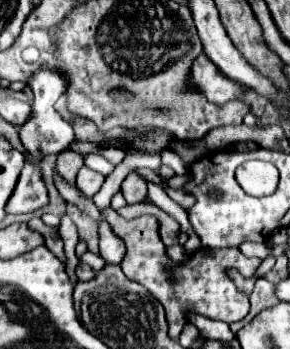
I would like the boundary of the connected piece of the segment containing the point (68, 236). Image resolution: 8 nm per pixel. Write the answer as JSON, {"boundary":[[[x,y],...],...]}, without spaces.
{"boundary":[[[67,214],[63,215],[60,219],[59,234],[64,242],[66,272],[70,278],[71,284],[75,286],[78,281],[75,268],[79,263],[79,260],[75,255],[75,247],[79,240],[79,236],[77,227],[67,216]]]}

